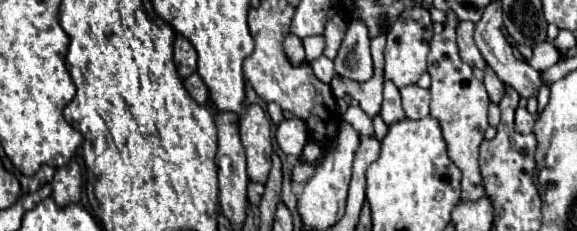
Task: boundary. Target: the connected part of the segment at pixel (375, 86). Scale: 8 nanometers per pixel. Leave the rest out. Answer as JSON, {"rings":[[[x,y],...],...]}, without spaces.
{"rings":[[[379,67],[373,75],[373,79],[361,83],[361,87],[347,87],[343,79],[339,79],[339,75],[333,75],[331,85],[341,85],[341,89],[335,89],[335,97],[345,97],[351,95],[353,99],[359,101],[361,109],[369,115],[375,117],[381,109],[381,91],[383,91],[383,69]]]}

